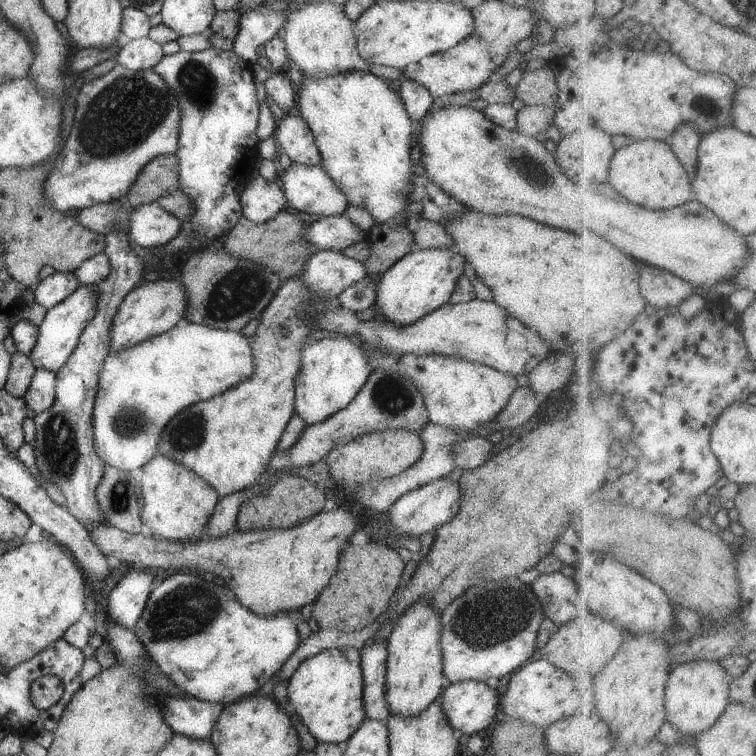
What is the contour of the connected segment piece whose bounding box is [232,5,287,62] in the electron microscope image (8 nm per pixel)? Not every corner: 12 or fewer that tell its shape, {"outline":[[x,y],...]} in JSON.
{"outline":[[264,5],[236,10],[232,51],[253,62],[256,48],[284,28],[287,15]]}

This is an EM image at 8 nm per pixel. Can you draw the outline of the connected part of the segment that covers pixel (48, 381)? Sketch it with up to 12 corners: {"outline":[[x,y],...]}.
{"outline":[[36,369],[23,396],[36,414],[55,400],[56,373]]}

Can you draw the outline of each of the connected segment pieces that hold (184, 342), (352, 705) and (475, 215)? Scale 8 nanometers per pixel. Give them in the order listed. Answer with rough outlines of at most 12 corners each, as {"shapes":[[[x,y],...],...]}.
{"shapes":[[[187,320],[110,351],[92,415],[138,474],[176,414],[248,380],[241,332]],[[322,650],[287,680],[318,742],[345,743],[367,718],[361,652]],[[471,209],[442,228],[551,352],[592,354],[648,308],[596,232]]]}

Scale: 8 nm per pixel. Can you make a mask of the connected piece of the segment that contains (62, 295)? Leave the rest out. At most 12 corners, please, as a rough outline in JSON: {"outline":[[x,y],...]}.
{"outline":[[72,273],[40,279],[34,303],[50,310],[80,285]]}

